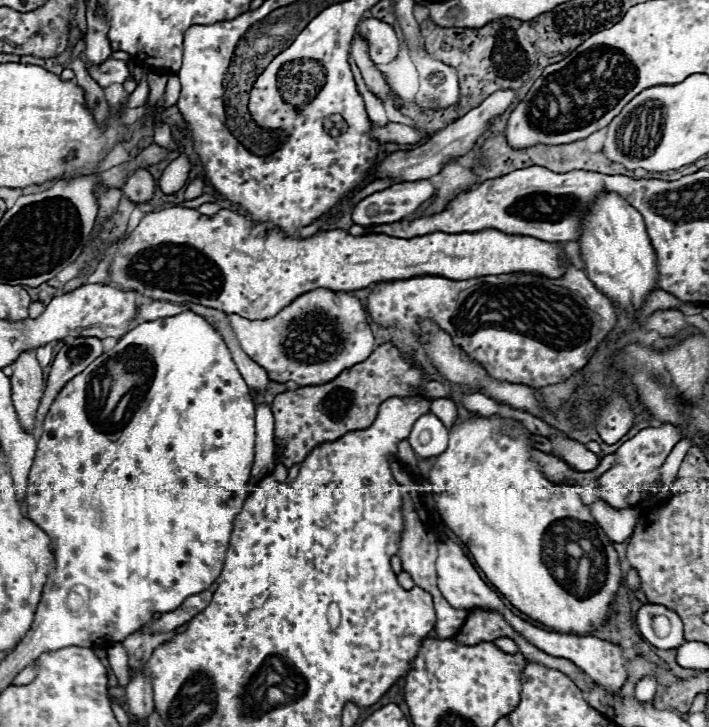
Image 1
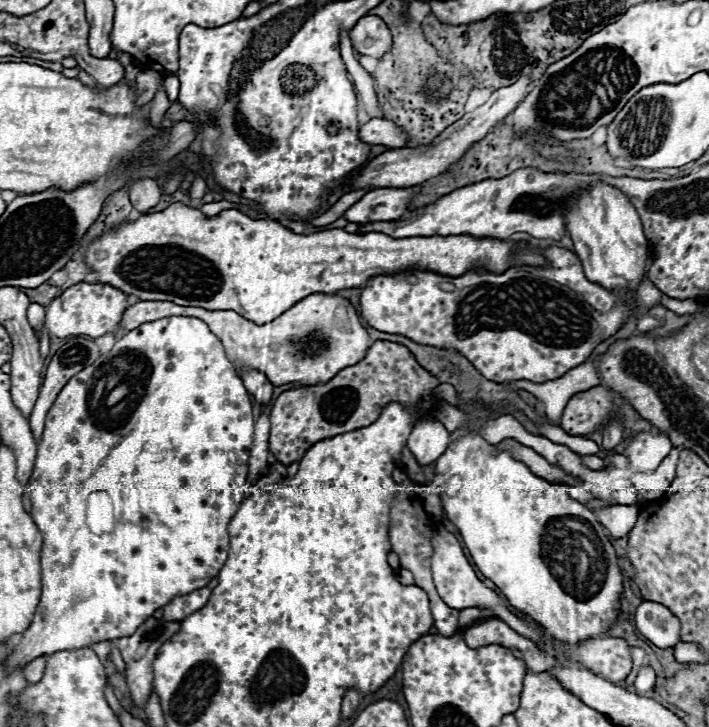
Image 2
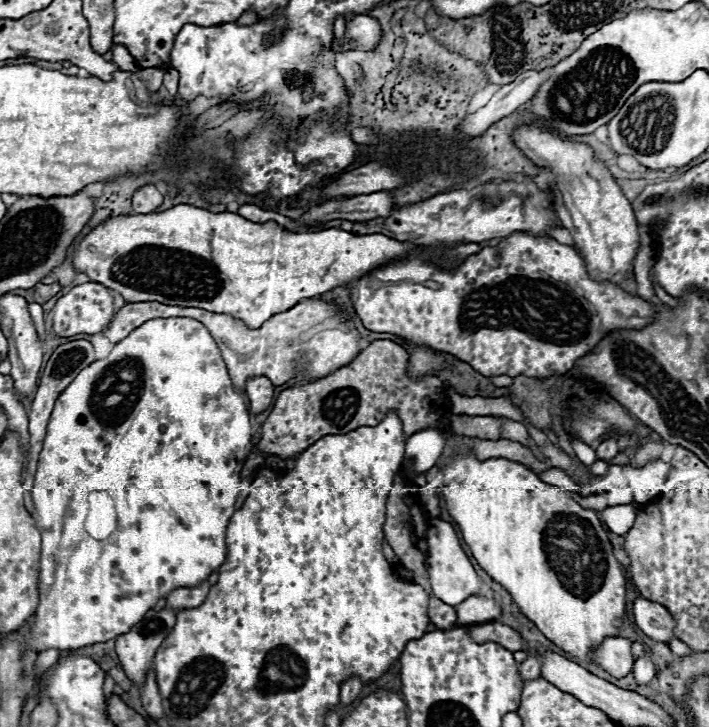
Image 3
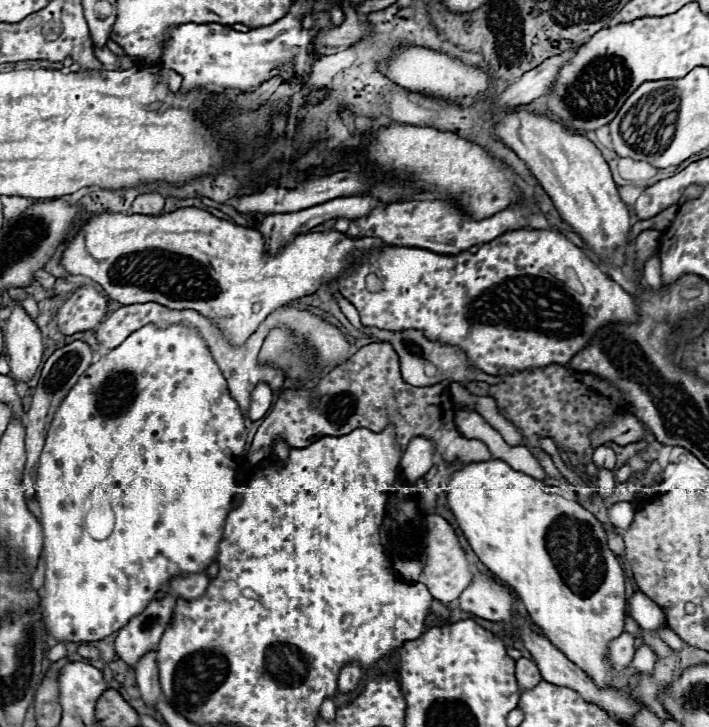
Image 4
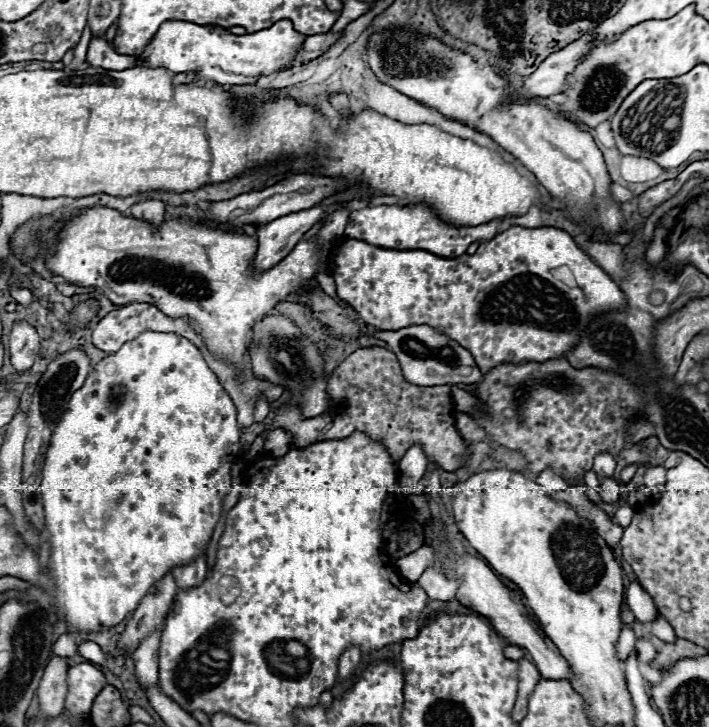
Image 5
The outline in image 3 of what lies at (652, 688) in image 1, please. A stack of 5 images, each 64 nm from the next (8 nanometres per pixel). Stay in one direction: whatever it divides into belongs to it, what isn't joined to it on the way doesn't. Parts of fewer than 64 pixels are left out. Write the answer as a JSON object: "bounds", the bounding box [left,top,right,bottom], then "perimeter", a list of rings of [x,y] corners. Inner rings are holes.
{"bounds":[634,652,656,684],"perimeter":[[[644,652],[636,662],[634,662],[634,676],[638,684],[648,684],[656,674],[656,666],[650,660],[650,656]]]}

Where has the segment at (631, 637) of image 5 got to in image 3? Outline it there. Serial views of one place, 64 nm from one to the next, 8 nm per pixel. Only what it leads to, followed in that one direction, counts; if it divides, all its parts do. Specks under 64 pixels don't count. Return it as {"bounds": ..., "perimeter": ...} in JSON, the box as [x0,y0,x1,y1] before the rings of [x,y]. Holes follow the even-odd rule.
{"bounds":[594,636,634,678],"perimeter":[[[616,636],[616,638],[606,638],[600,648],[594,652],[594,662],[610,672],[614,678],[626,676],[632,666],[634,666],[634,656],[632,656],[632,640]]]}

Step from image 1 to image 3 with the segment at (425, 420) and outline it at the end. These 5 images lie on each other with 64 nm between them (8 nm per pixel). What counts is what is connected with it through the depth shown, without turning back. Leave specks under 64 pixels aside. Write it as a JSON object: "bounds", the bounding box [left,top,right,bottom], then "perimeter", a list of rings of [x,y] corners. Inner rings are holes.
{"bounds":[406,430,444,472],"perimeter":[[[422,430],[406,440],[406,454],[412,460],[412,472],[428,472],[444,450],[444,436],[438,430]]]}

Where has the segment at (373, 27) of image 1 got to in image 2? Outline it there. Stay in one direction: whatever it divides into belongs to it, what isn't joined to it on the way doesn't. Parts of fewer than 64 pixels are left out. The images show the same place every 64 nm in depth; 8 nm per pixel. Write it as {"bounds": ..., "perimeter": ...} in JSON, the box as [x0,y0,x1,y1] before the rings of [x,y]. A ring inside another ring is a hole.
{"bounds":[350,16,392,58],"perimeter":[[[362,16],[350,30],[350,40],[356,52],[374,58],[384,56],[392,44],[390,30],[378,16]]]}

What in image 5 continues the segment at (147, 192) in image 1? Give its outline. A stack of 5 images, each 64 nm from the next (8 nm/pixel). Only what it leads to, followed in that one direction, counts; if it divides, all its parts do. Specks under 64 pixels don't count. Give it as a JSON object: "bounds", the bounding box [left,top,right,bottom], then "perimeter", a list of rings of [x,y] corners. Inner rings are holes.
{"bounds":[130,200,166,226],"perimeter":[[[150,200],[150,202],[140,202],[140,204],[134,204],[130,208],[132,212],[132,218],[138,218],[138,220],[146,220],[154,226],[160,226],[164,222],[164,212],[166,212],[166,206],[158,200]]]}

